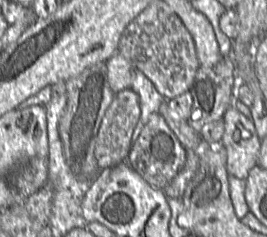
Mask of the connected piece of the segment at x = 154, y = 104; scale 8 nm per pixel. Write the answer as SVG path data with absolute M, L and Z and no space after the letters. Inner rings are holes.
M135 68L132 75L131 88L139 97L140 118L132 135L132 143L139 137L151 114L159 112L165 98L158 92L153 83Z

